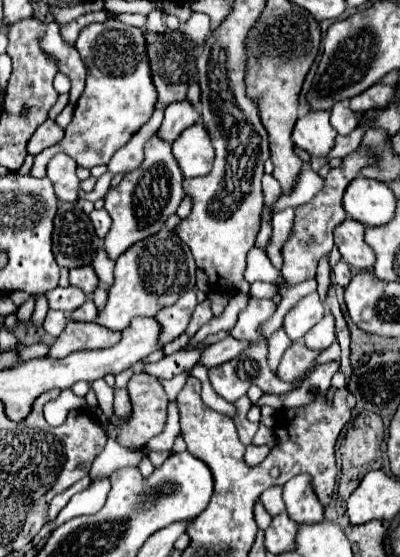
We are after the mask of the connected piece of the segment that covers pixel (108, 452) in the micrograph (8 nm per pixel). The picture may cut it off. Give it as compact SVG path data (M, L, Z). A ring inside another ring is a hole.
M111 428L109 432L109 440L107 440L107 446L103 448L103 452L95 458L93 462L93 468L89 472L89 478L95 482L99 478L109 477L117 468L125 468L125 466L139 466L139 462L145 458L143 452L131 452L123 446L119 446L115 442L115 430Z

